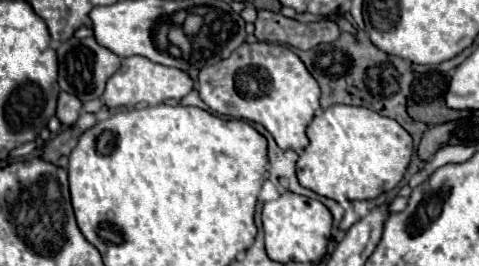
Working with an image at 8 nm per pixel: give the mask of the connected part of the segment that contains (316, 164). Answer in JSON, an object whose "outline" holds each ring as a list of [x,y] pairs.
{"outline":[[[332,105],[308,125],[310,145],[298,159],[298,179],[304,187],[334,201],[376,199],[392,191],[412,159],[412,137],[394,119],[366,107]]]}

